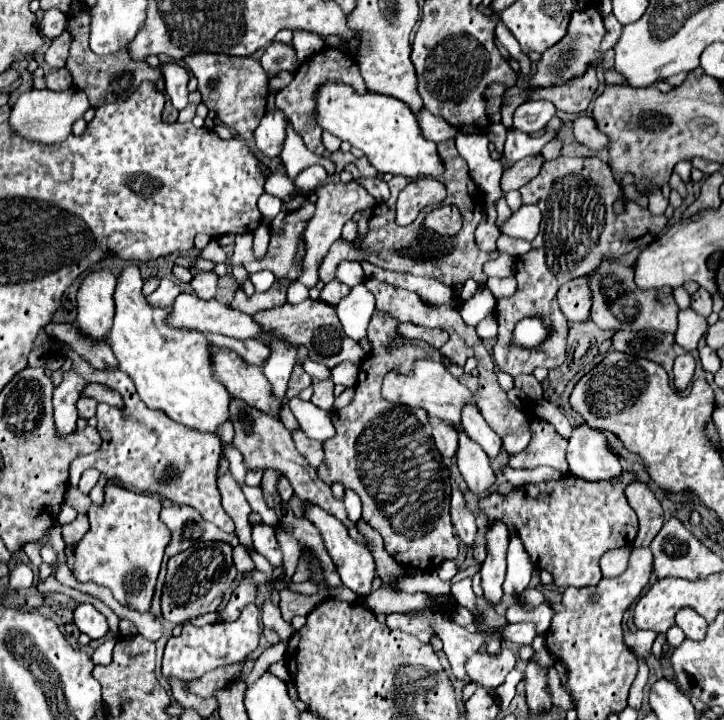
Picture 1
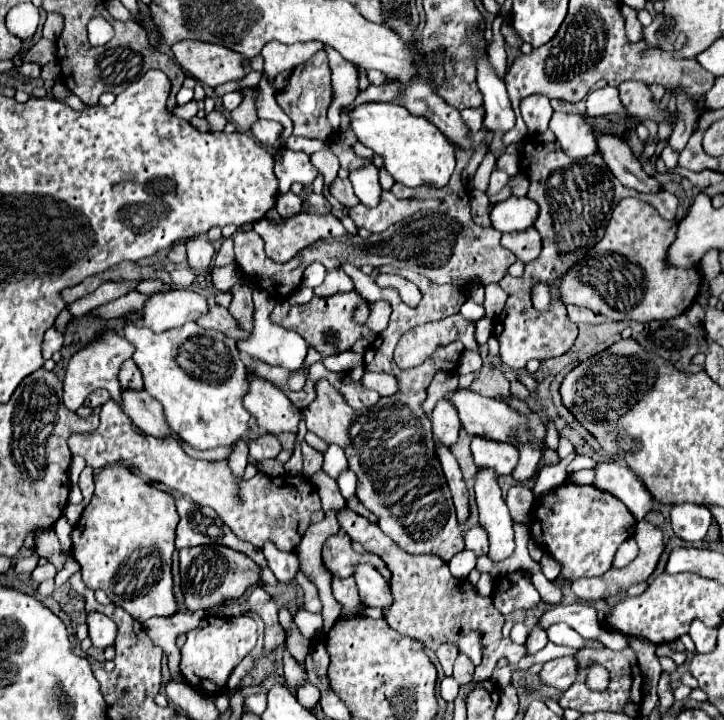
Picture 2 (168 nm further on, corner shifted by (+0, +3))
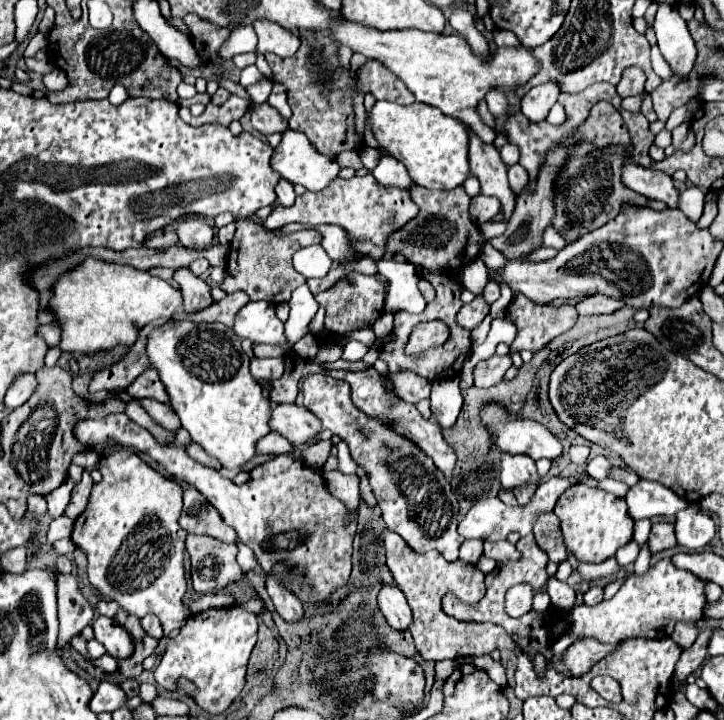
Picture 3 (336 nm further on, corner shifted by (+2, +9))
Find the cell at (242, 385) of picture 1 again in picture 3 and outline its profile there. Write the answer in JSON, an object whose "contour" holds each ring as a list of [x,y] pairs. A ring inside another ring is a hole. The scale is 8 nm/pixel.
{"contour":[[[296,404],[276,406],[272,410],[270,426],[294,446],[304,446],[322,432],[322,424],[318,422],[318,418],[310,414],[310,410]]]}

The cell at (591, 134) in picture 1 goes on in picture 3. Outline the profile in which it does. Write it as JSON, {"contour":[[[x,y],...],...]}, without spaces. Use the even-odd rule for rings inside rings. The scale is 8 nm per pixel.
{"contour":[[[628,164],[624,166],[624,184],[650,200],[664,202],[668,208],[678,208],[680,194],[668,174]]]}

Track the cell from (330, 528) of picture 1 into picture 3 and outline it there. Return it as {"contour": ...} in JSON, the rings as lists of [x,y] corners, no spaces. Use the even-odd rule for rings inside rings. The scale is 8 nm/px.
{"contour":[[[384,584],[378,594],[378,606],[394,630],[404,632],[410,628],[410,622],[412,622],[410,606],[408,606],[404,594],[398,590],[398,586]]]}

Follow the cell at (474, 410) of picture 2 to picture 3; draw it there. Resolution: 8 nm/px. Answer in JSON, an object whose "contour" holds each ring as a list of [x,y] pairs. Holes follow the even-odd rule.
{"contour":[[[492,402],[492,404],[484,404],[480,410],[480,420],[482,424],[492,432],[492,438],[496,440],[496,444],[500,446],[502,452],[506,454],[528,454],[532,460],[540,460],[540,458],[548,458],[548,460],[558,460],[564,452],[562,444],[556,440],[556,436],[542,424],[528,420],[528,418],[514,418],[514,414],[510,414],[502,404]]]}

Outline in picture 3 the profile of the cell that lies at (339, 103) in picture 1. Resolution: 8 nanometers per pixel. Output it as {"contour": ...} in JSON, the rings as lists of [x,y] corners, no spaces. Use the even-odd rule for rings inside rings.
{"contour":[[[376,102],[372,108],[372,130],[376,140],[396,160],[400,160],[410,178],[430,190],[452,190],[462,186],[470,176],[468,142],[470,134],[466,124],[442,114],[438,108],[414,102],[408,106],[396,102]]]}

